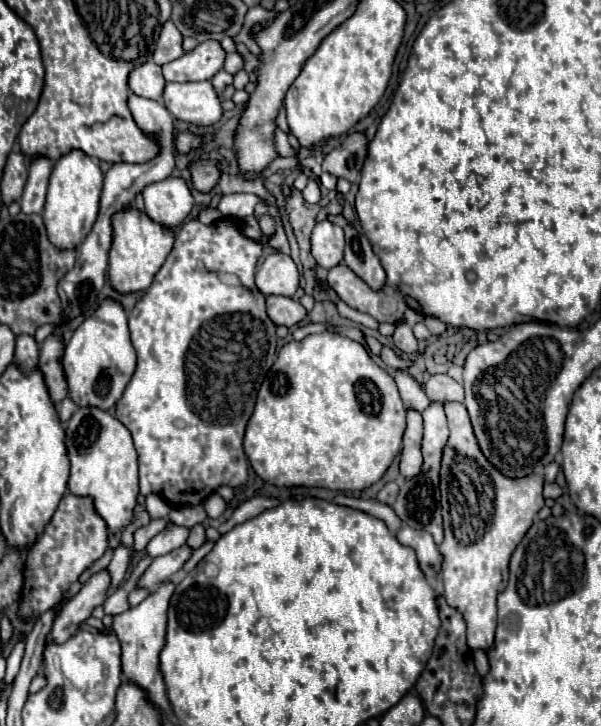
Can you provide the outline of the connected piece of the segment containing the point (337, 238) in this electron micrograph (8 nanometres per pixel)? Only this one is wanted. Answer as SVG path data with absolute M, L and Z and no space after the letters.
M322 220L312 230L312 256L320 268L334 268L344 260L344 230Z

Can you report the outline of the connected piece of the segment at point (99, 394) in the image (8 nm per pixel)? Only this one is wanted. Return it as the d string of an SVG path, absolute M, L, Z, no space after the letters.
M104 300L66 342L64 376L68 382L68 398L80 408L110 410L120 400L126 384L134 374L134 368L136 352L130 342L126 312L118 302Z

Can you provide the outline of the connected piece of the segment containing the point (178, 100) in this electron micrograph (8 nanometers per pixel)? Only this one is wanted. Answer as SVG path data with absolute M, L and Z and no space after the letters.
M166 82L164 104L168 112L190 126L212 126L222 118L222 104L214 86L206 82Z

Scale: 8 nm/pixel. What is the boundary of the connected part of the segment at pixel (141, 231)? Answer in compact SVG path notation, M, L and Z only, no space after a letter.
M136 208L118 212L112 218L112 224L114 224L114 240L108 260L110 286L120 294L134 294L144 288L150 288L154 276L158 274L166 256L170 254L176 230L164 230L160 224L154 224L146 214L140 214Z

